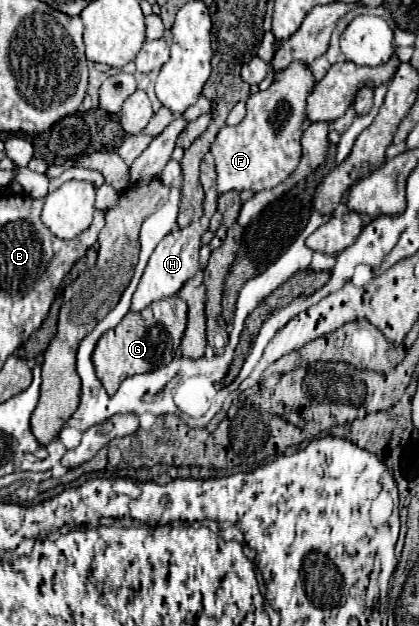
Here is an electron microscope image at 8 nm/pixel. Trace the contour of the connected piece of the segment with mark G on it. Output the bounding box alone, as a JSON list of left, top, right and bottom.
[92,297,188,395]

